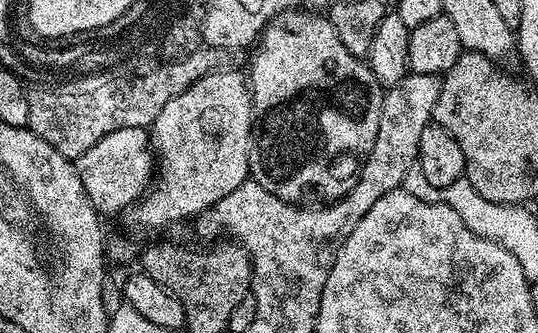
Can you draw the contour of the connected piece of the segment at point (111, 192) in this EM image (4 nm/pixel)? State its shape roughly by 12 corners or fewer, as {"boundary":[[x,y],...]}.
{"boundary":[[116,129],[76,160],[99,216],[121,216],[155,178],[150,132]]}

